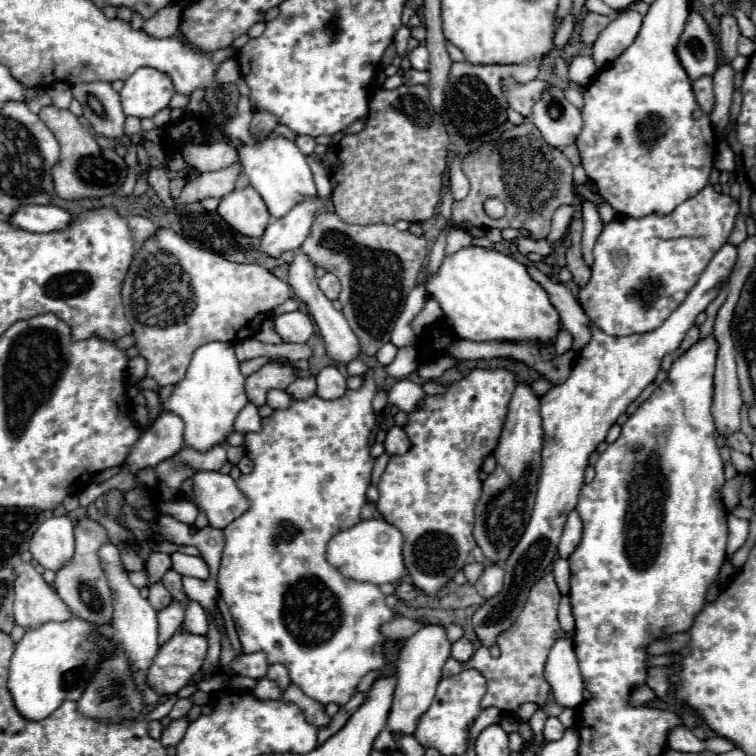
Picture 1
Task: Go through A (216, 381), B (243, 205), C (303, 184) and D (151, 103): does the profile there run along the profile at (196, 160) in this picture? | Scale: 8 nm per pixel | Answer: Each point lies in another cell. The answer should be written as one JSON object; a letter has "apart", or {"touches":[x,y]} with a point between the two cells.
{"A":"apart","B":"apart","C":{"touches":[238,152]},"D":"apart"}

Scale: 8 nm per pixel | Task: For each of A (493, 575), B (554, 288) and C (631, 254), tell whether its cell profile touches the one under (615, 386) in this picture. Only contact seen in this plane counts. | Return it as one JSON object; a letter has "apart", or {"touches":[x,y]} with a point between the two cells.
{"A":{"touches":[502,584]},"B":{"touches":[590,337]},"C":{"touches":[669,314]}}

